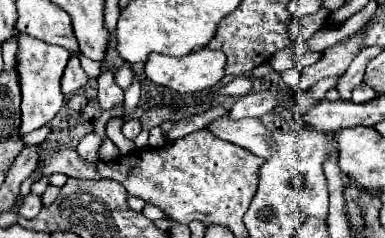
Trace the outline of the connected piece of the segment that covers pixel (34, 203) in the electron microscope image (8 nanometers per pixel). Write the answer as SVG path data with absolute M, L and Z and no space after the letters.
M26 195L24 201L22 201L22 205L20 205L20 209L18 209L18 213L20 213L24 219L34 219L34 217L40 213L40 209L42 209L40 197L36 197L36 195Z

